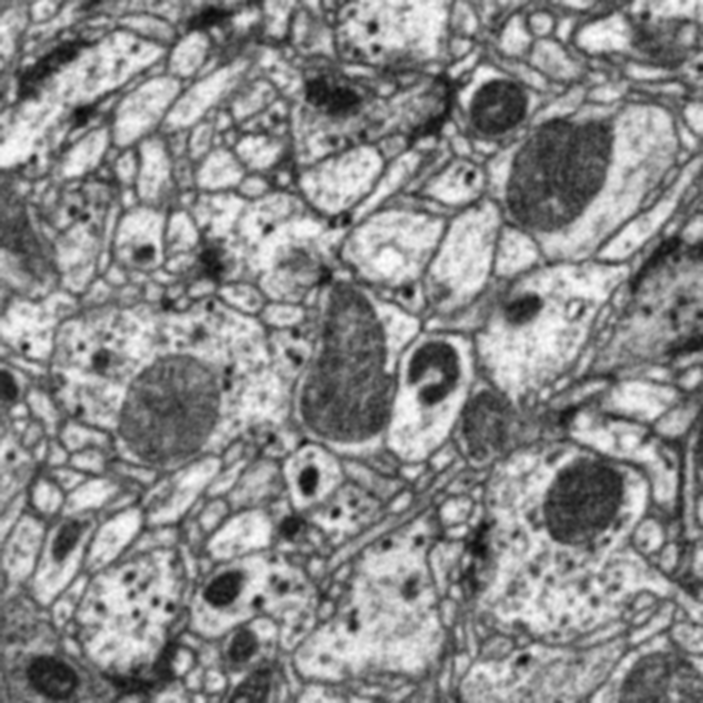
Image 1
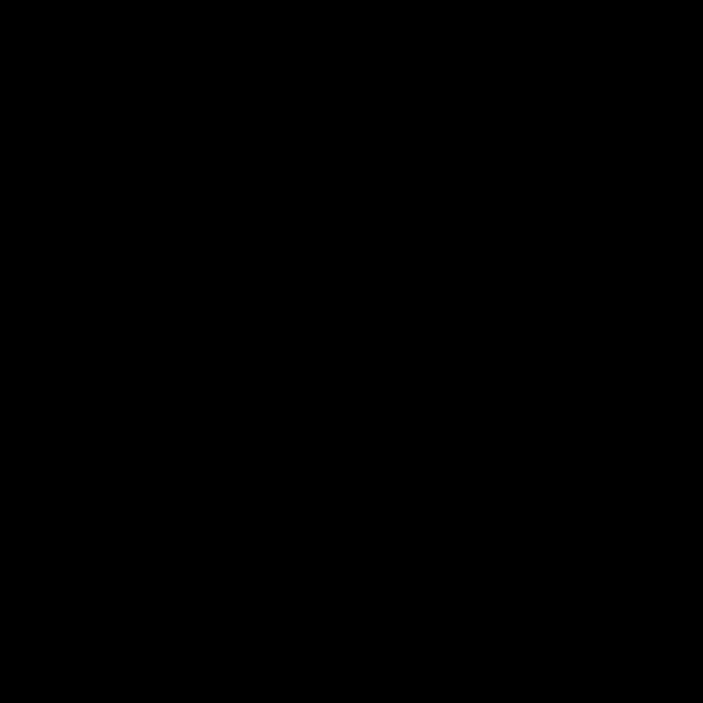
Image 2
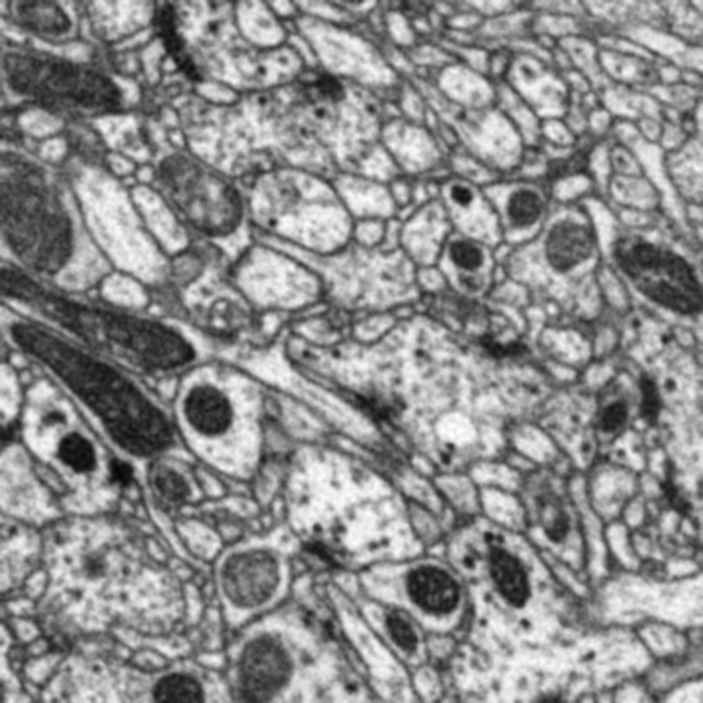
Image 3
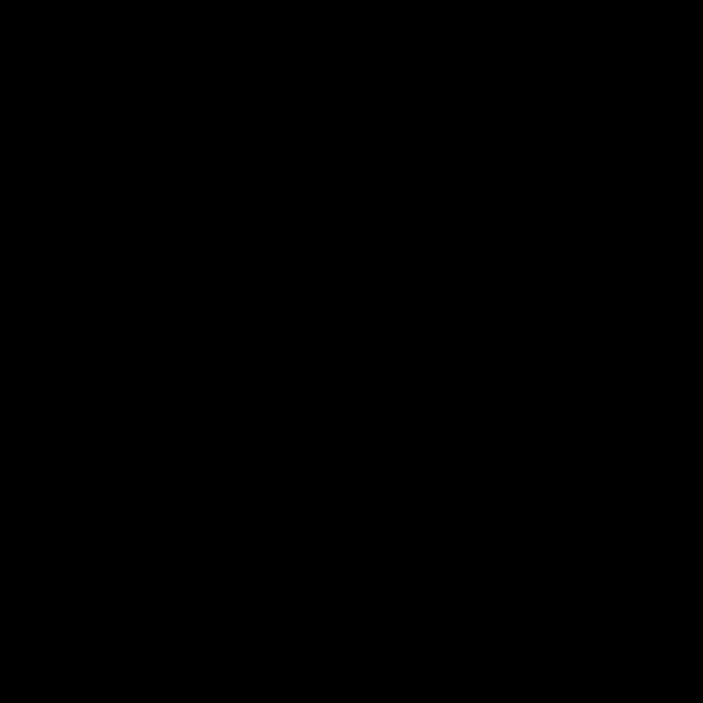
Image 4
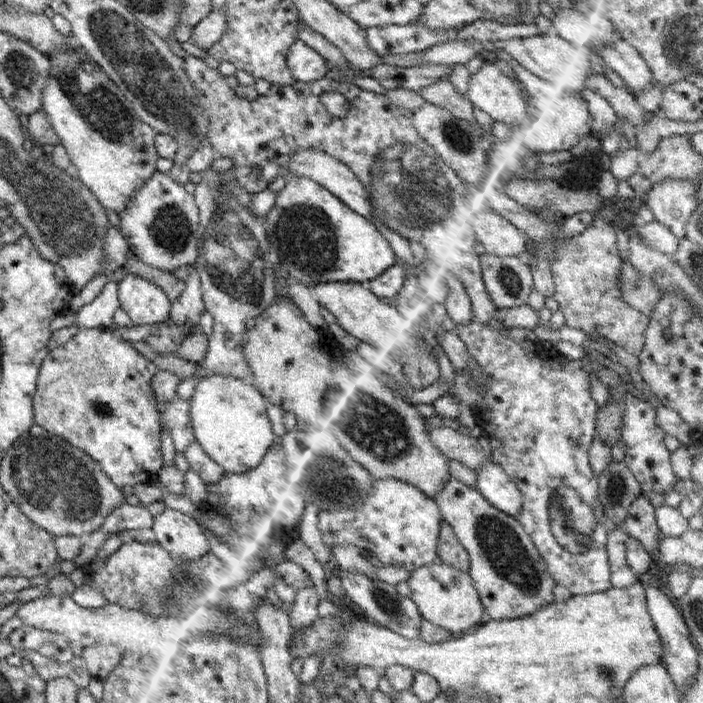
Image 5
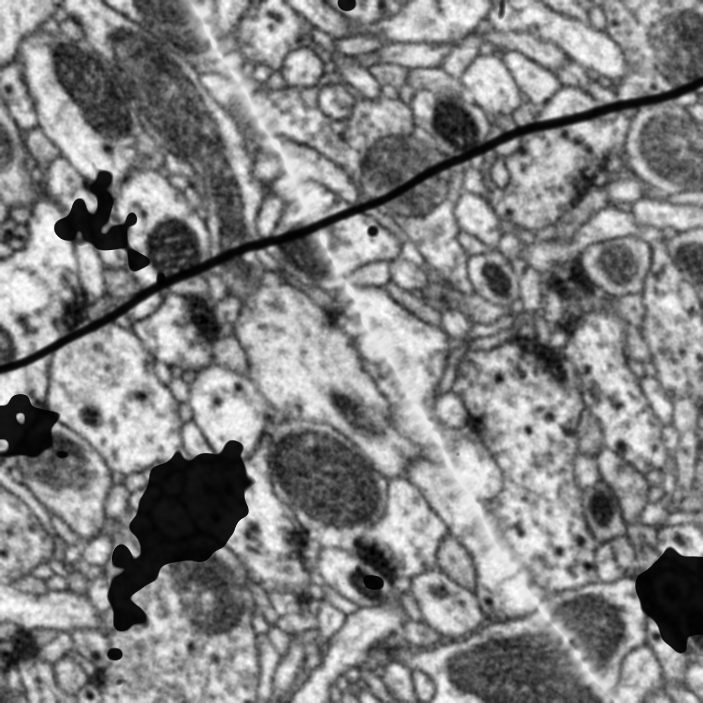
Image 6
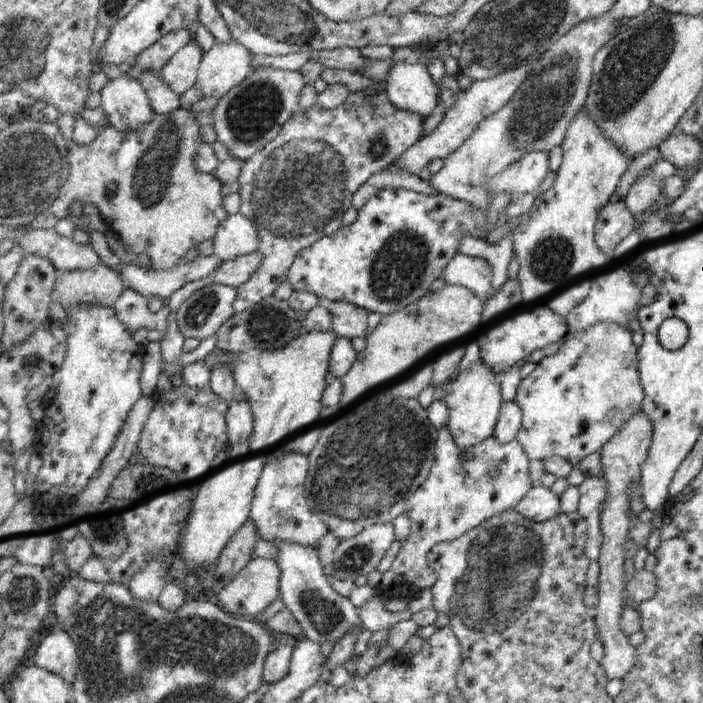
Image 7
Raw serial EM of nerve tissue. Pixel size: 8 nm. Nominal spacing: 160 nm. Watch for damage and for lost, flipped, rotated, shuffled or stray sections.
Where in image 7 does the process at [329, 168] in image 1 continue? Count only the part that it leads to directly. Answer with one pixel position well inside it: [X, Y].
[402, 239]

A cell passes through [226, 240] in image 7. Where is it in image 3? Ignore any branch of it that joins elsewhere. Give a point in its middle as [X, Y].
[470, 213]

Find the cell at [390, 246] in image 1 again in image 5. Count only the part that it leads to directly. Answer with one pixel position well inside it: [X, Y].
[358, 310]

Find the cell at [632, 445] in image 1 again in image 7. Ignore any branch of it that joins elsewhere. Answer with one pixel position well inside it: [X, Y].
[572, 402]

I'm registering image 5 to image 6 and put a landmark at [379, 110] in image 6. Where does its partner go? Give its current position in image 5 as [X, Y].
[377, 112]

